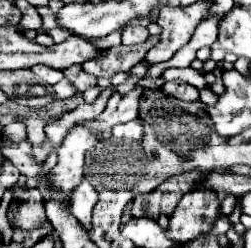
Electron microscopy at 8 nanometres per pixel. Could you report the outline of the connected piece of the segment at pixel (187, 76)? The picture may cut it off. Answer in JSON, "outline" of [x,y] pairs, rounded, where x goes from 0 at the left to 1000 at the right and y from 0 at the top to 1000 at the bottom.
{"outline":[[[745,270],[745,278],[657,278],[641,294],[641,319],[657,327],[689,327],[689,319],[729,319],[761,343],[777,343],[785,359],[833,359],[825,327],[817,327],[817,294],[769,278],[769,270]]]}

